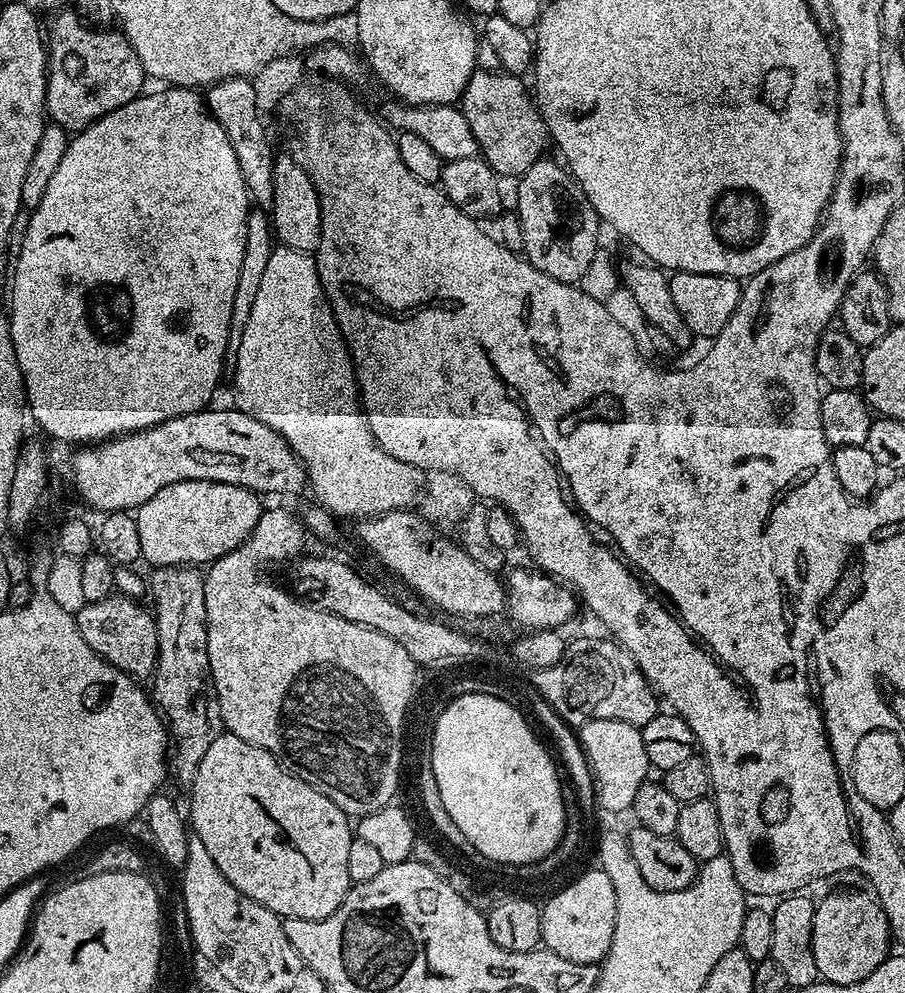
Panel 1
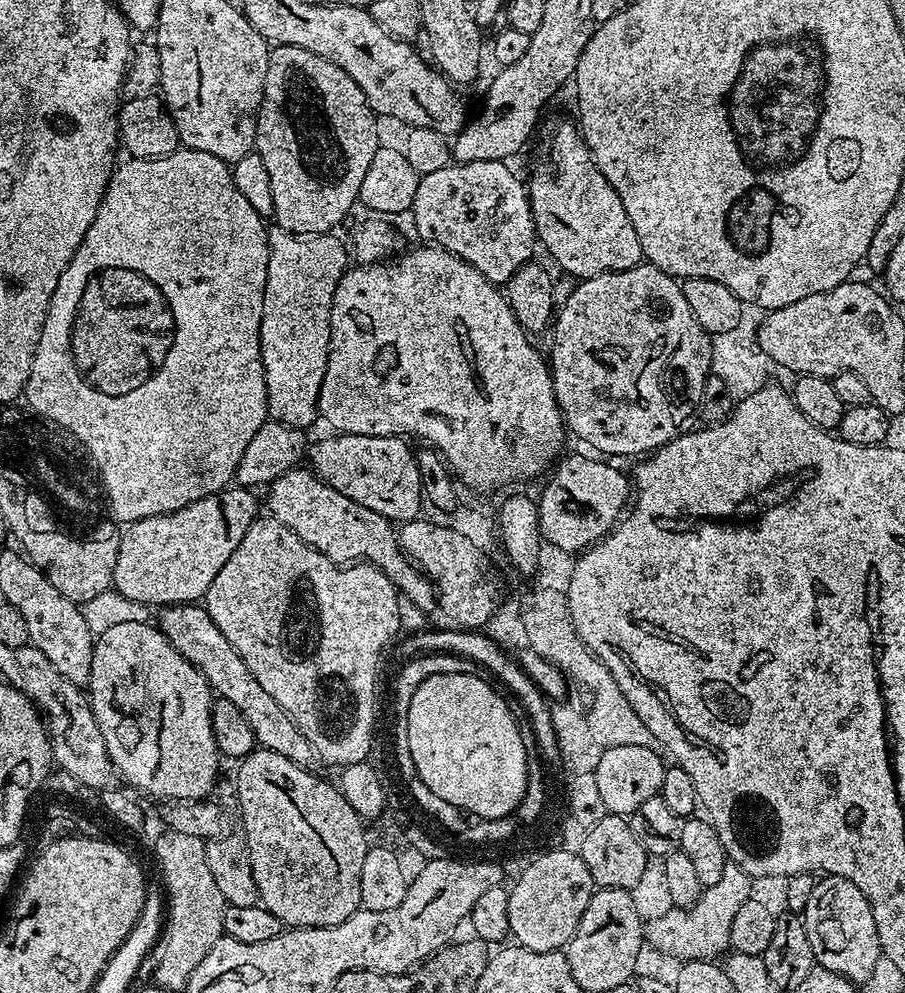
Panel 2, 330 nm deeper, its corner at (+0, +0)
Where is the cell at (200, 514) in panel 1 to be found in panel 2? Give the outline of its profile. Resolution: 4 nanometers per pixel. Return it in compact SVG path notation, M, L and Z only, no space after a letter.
M229 486L224 491L202 498L182 510L174 510L170 514L158 514L154 518L142 518L127 525L120 534L118 562L114 566L112 583L115 591L121 592L134 602L142 602L149 606L203 601L210 590L210 582L214 582L215 576L218 575L218 570L226 566L230 554L238 550L238 542L246 538L246 530L250 530L250 526L258 519L256 495L255 491Z

